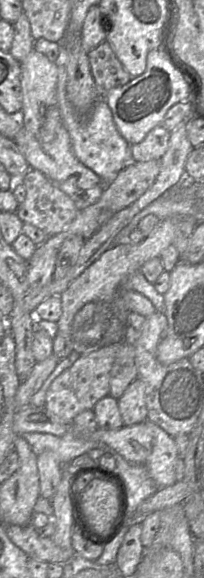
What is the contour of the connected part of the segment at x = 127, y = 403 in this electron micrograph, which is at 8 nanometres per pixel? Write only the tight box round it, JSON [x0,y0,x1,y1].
[118,379,147,426]

